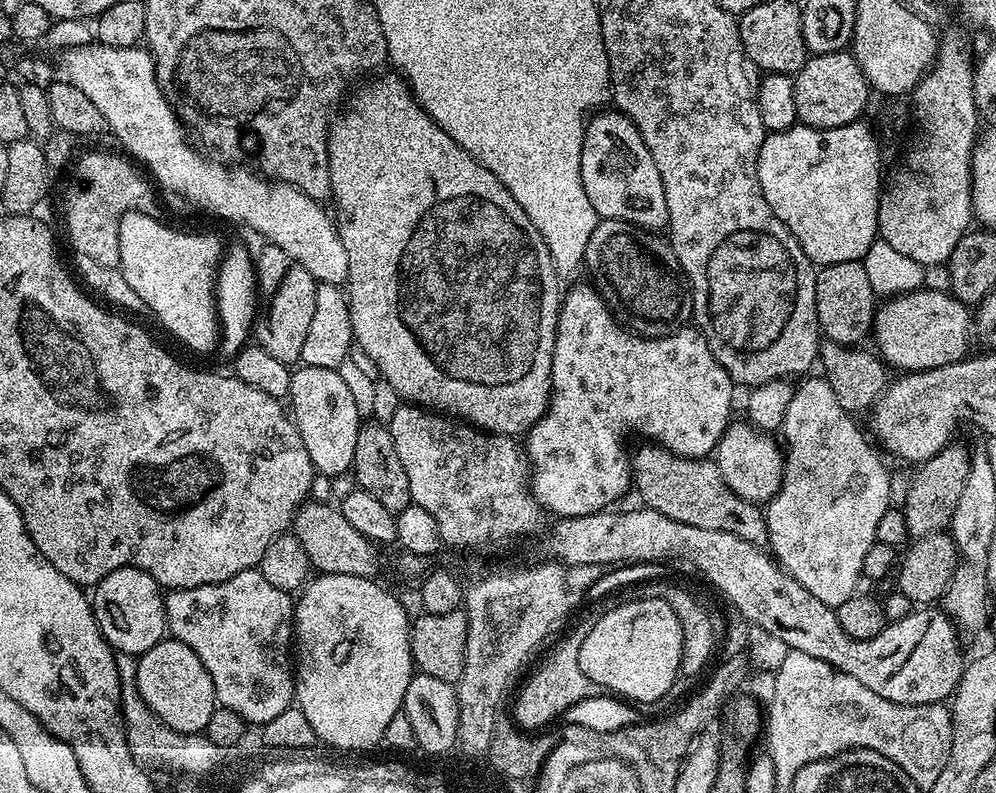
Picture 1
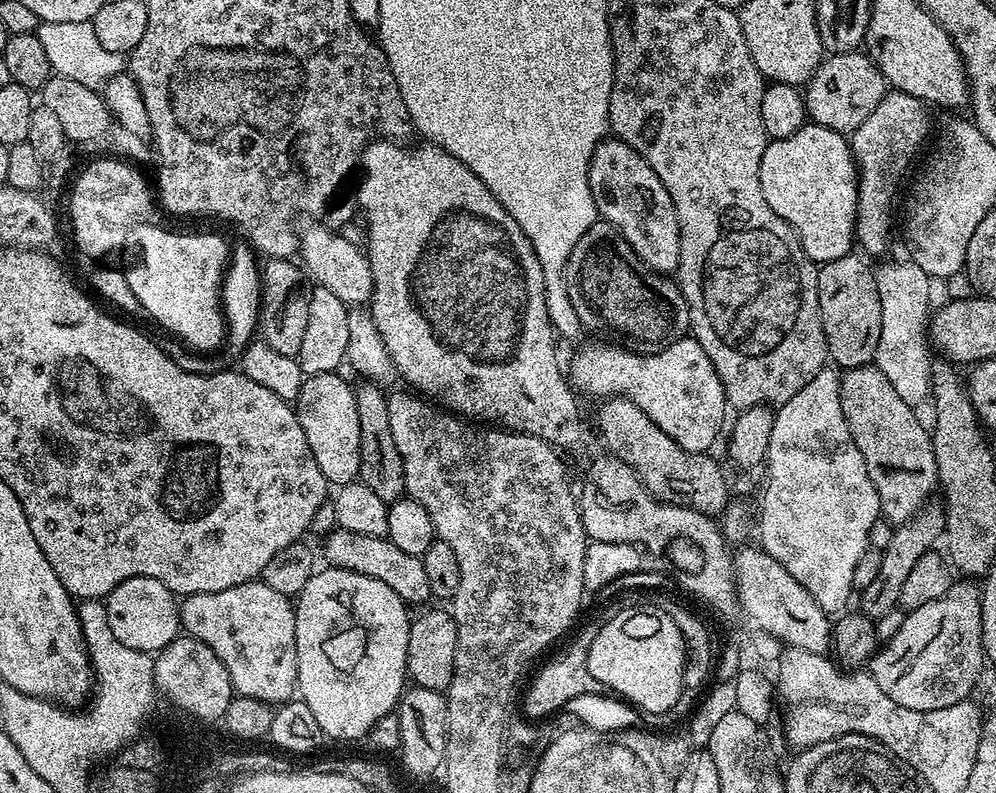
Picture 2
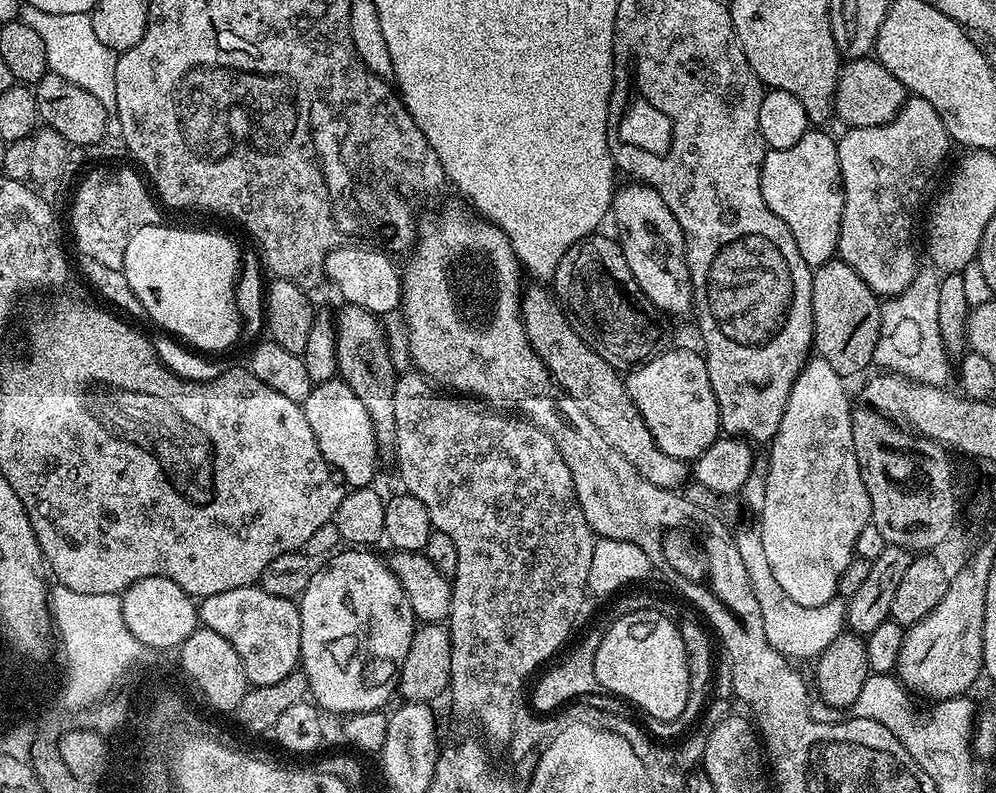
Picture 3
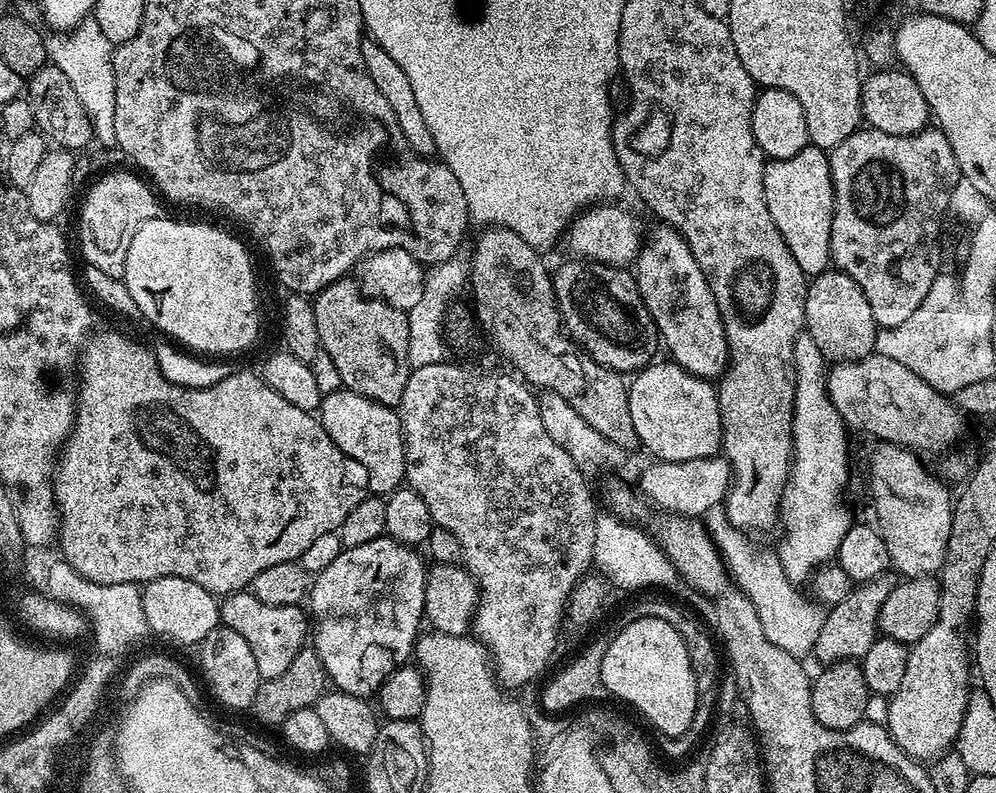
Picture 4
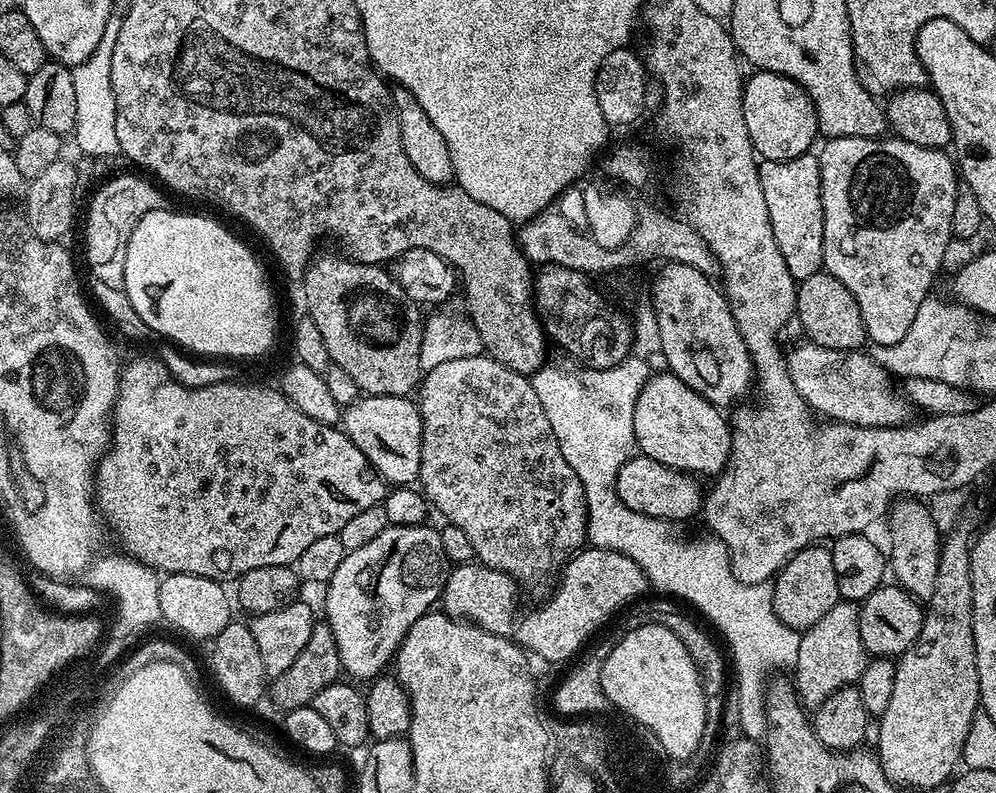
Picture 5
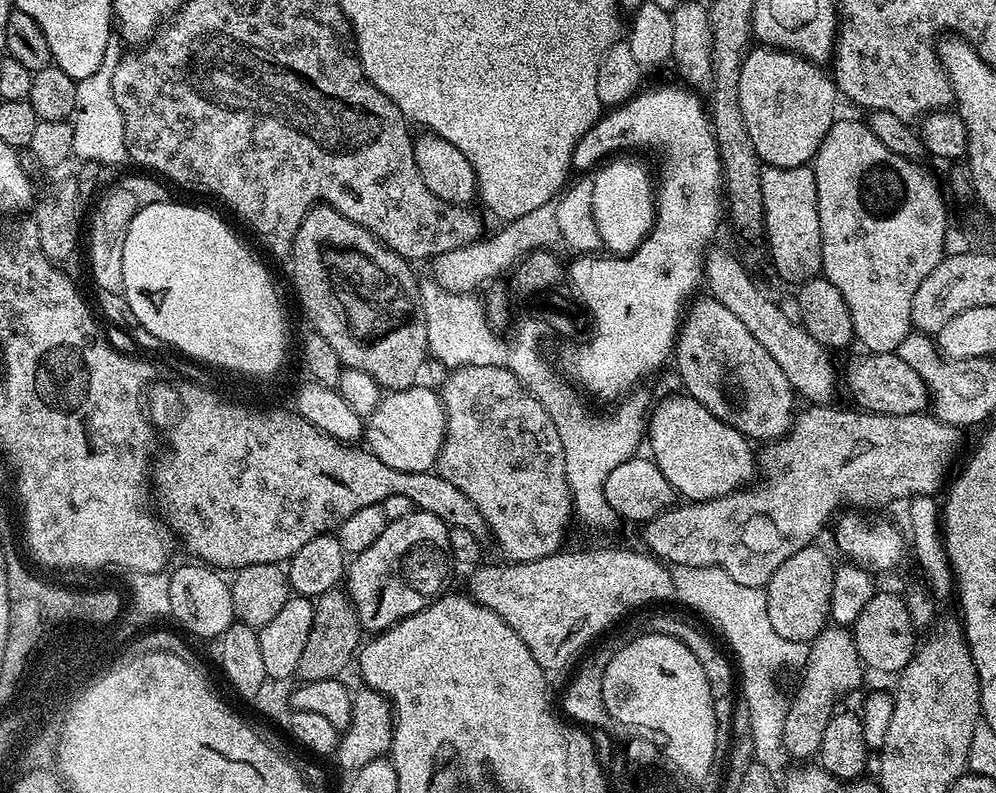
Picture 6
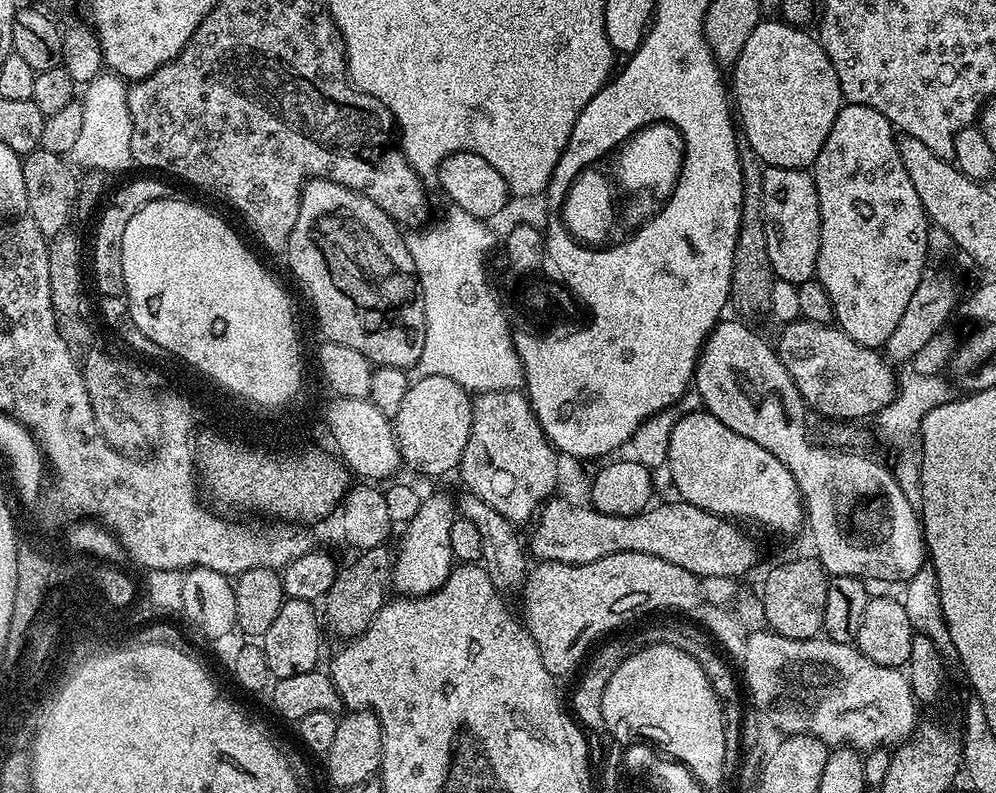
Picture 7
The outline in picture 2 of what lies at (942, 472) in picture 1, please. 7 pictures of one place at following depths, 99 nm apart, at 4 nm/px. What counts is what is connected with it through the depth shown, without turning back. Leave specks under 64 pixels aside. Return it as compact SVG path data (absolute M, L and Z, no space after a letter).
M925 503L924 507L918 509L905 524L899 525L893 531L890 546L882 550L882 567L878 569L878 578L874 578L874 582L870 582L870 586L866 586L859 593L859 611L869 616L871 620L876 621L882 618L882 614L898 607L902 585L906 582L910 569L917 564L918 558L922 558L922 554L931 552L937 547L936 539L939 541L945 535L945 509L939 503L938 505L932 503Z

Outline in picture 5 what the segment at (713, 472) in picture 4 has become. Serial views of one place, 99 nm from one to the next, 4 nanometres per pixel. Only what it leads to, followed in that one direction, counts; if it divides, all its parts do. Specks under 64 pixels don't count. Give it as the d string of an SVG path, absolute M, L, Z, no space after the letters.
M643 454L632 456L618 470L616 489L618 498L630 506L638 514L646 514L650 518L659 520L671 520L673 522L685 522L692 515L699 513L702 508L701 481L695 475L681 472L678 468L671 468L654 458Z

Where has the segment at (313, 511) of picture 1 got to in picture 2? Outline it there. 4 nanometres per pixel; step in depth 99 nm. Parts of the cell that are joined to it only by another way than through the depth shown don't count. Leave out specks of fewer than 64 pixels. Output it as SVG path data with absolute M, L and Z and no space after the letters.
M333 528L323 537L324 556L333 568L345 568L354 570L358 574L366 574L366 578L378 578L378 582L386 582L398 598L402 598L405 604L427 605L432 600L430 585L426 579L426 566L423 559L414 554L405 554L399 546L394 546L387 536L371 536L370 534L354 534L345 528Z

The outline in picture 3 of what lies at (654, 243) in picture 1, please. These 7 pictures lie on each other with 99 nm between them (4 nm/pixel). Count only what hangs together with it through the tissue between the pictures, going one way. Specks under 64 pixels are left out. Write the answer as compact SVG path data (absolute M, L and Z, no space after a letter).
M591 234L571 245L562 260L558 263L554 277L554 295L560 301L560 307L570 317L573 325L581 333L587 344L594 349L606 362L617 366L639 366L645 360L652 360L669 347L668 339L672 332L668 329L669 317L655 308L646 298L646 294L634 282L634 274L626 262L626 254L620 249L619 243L608 236Z

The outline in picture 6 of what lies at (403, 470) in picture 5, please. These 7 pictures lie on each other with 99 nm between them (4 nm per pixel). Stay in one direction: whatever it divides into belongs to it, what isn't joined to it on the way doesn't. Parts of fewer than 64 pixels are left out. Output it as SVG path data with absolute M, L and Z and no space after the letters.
M413 386L407 388L406 390L398 390L397 392L388 392L387 395L381 399L380 405L376 407L370 413L369 416L366 417L366 423L364 425L364 434L363 439L365 441L368 440L368 444L366 443L367 451L373 452L377 458L379 458L382 462L386 462L386 466L390 466L394 470L406 470L407 472L431 472L436 467L436 460L440 457L440 451L442 450L442 446L444 445L444 405L440 402L440 394L439 391L435 387L433 388L420 388L421 386Z

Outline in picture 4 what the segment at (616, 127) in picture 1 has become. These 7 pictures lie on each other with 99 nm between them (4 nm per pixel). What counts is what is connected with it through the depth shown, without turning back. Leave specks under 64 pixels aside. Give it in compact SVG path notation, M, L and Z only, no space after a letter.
M656 226L652 233L647 233L641 243L634 261L636 285L642 294L642 302L646 310L650 310L652 320L656 324L659 339L668 347L668 352L675 363L680 364L690 374L701 376L703 380L715 381L723 376L728 366L728 343L722 326L722 318L718 310L718 302L714 302L714 294L704 277L704 271L698 266L690 246L683 236L671 226Z

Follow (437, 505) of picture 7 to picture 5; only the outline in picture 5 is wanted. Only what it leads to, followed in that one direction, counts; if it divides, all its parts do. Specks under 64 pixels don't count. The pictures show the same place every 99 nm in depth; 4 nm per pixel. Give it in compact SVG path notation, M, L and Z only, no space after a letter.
M427 523L418 526L398 526L389 524L378 538L359 550L345 552L338 570L328 580L324 592L323 619L335 636L336 648L340 654L340 666L345 673L357 676L363 682L371 681L381 675L384 668L393 663L396 651L406 638L410 626L418 622L433 607L432 604L444 594L444 584L448 580L450 562L446 550L442 550L440 528L428 528Z

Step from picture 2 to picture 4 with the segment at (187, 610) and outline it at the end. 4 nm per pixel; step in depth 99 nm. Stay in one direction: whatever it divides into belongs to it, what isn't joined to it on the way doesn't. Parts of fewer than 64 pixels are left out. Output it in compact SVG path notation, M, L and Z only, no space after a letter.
M248 590L223 597L220 604L220 624L230 630L238 630L238 634L246 638L250 650L254 650L254 662L258 662L261 680L286 674L286 666L290 666L290 662L298 658L298 654L306 646L307 640L304 639L307 636L309 639L310 636L310 620L301 605L266 606L266 602L258 602L258 598Z

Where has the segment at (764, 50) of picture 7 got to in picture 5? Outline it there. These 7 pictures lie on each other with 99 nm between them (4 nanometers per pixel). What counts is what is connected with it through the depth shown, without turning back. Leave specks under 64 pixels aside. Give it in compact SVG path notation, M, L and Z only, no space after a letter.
M753 71L744 81L742 110L750 142L760 160L789 160L805 155L820 132L816 107L806 90L788 76Z

